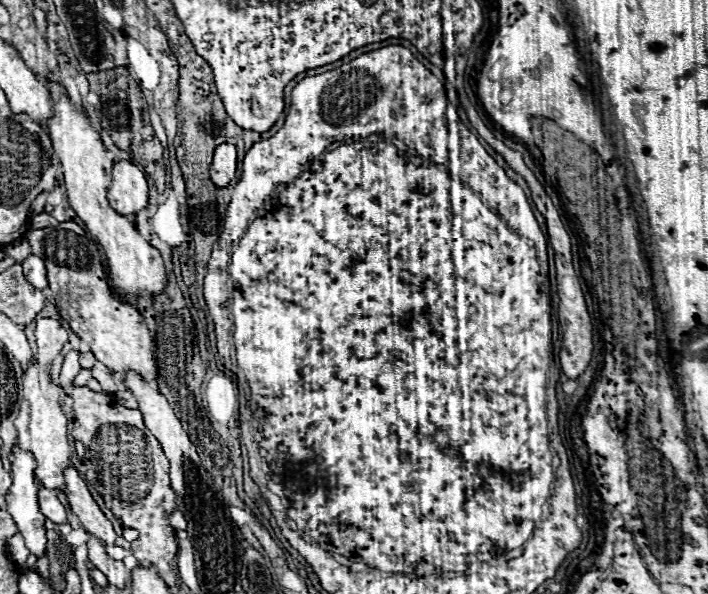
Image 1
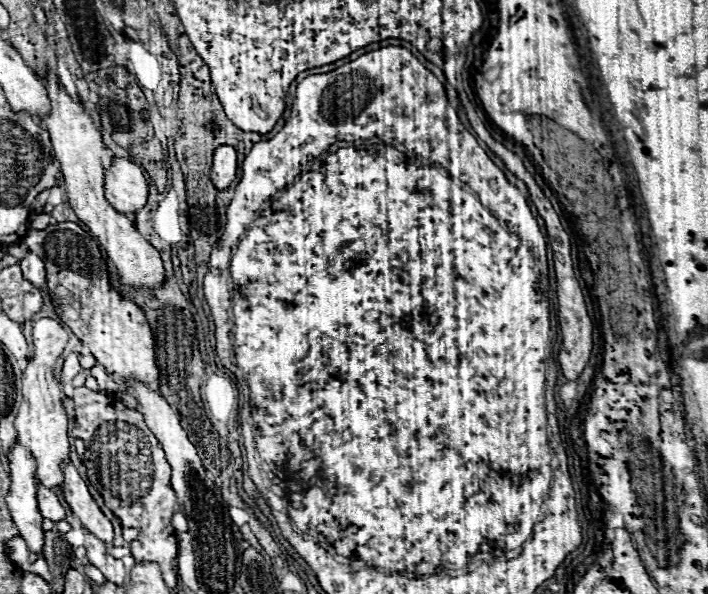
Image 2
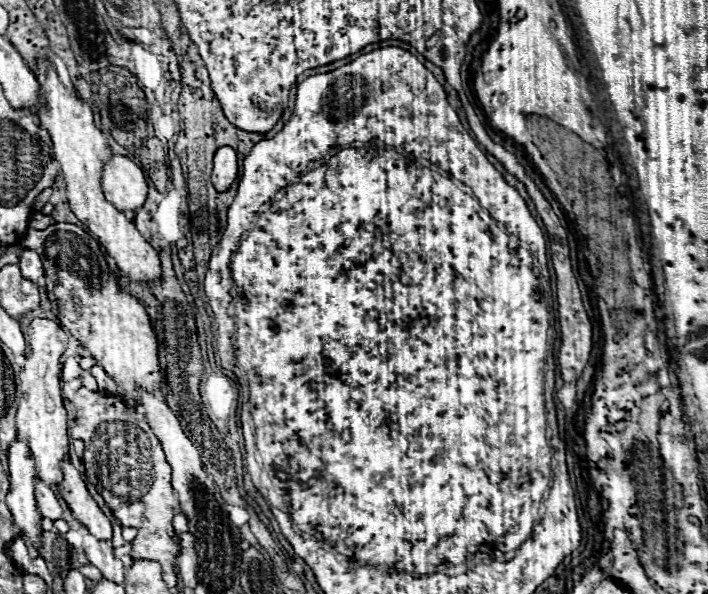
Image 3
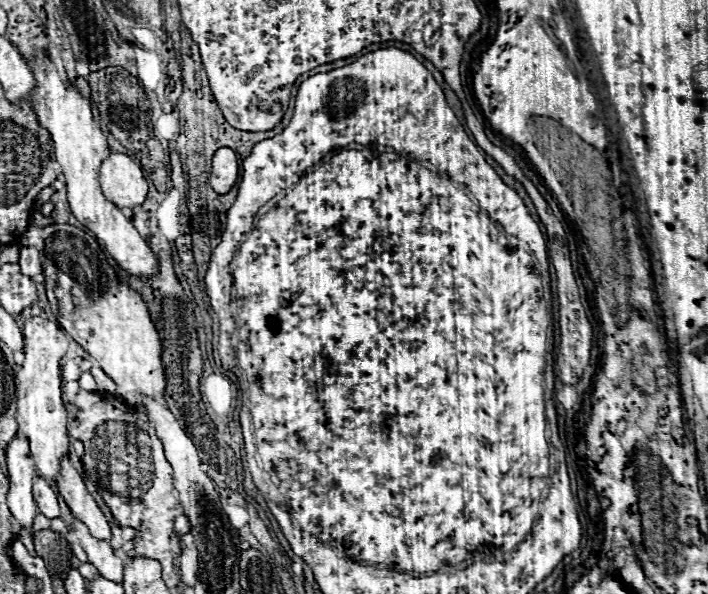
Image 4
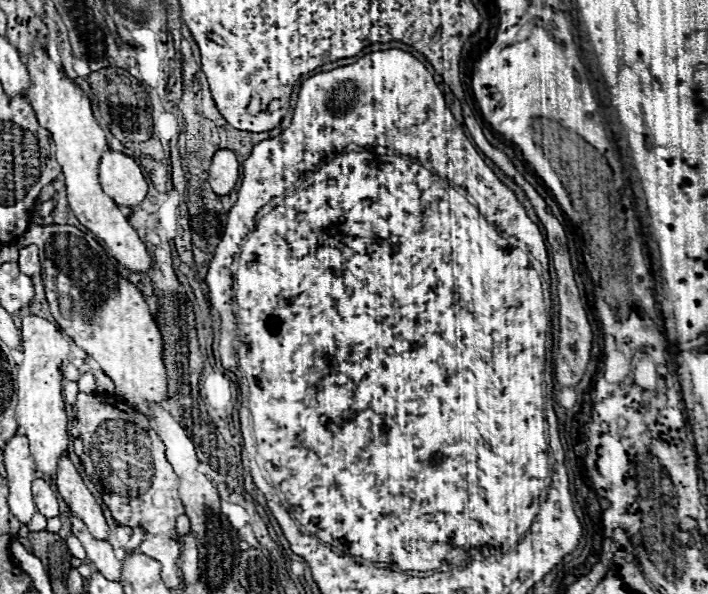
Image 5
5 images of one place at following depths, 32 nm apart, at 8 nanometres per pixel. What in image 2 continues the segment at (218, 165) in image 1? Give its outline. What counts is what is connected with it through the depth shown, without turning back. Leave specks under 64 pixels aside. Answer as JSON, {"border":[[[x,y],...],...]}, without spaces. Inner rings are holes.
{"border":[[[218,146],[214,152],[214,164],[212,164],[212,184],[218,190],[226,190],[230,186],[230,182],[236,178],[236,150],[232,146]]]}

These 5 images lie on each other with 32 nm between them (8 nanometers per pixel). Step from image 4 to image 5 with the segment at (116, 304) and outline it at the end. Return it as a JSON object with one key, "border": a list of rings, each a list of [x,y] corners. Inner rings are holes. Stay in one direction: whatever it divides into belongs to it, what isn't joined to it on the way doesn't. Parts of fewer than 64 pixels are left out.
{"border":[[[30,224],[22,234],[22,246],[30,244],[40,248],[46,298],[62,332],[100,364],[106,376],[114,382],[116,396],[152,418],[150,404],[160,404],[168,398],[168,374],[162,356],[162,334],[142,292],[128,280],[122,290],[122,278],[118,278],[104,248],[74,226]]]}

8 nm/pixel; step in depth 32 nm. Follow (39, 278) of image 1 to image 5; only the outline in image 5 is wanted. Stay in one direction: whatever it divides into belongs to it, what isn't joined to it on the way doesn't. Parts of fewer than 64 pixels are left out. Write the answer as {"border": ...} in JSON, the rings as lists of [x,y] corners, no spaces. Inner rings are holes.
{"border":[[[24,246],[20,250],[20,258],[18,258],[18,264],[20,264],[20,270],[26,274],[26,276],[34,276],[40,272],[40,260],[38,260],[38,248],[32,246]]]}

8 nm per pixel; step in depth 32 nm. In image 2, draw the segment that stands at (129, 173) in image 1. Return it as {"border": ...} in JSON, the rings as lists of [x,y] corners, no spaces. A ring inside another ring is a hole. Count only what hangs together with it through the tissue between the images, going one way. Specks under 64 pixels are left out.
{"border":[[[114,158],[106,170],[104,192],[118,212],[136,212],[146,204],[148,182],[140,166],[126,158]]]}

